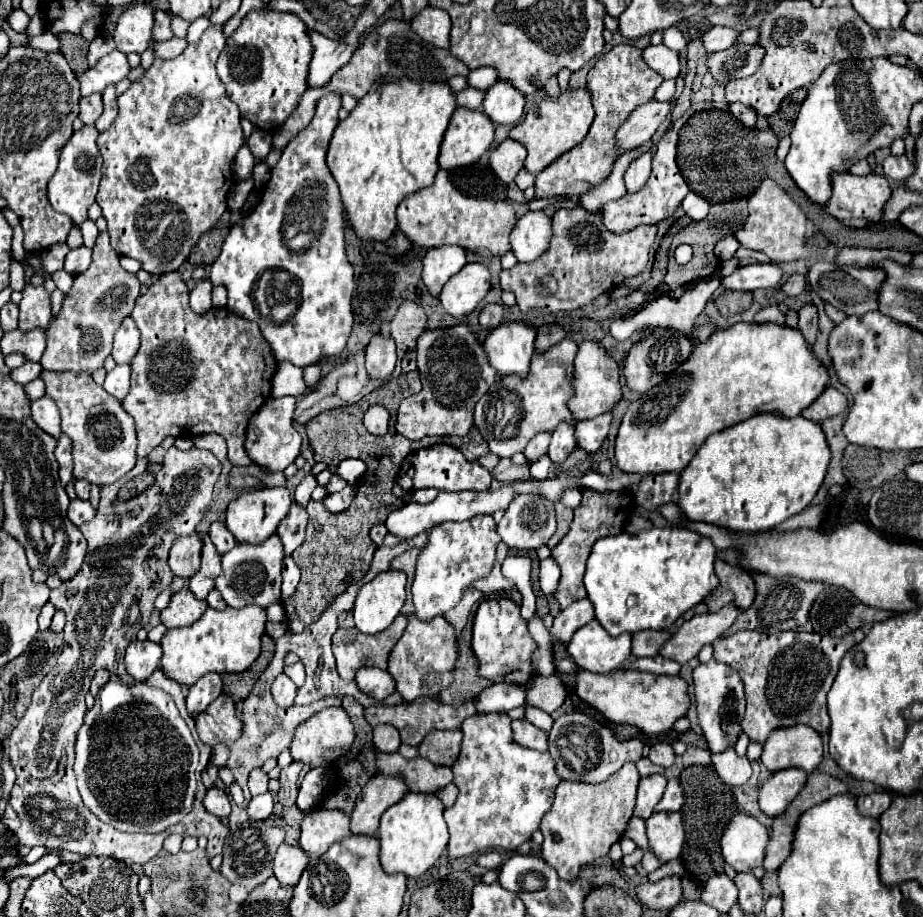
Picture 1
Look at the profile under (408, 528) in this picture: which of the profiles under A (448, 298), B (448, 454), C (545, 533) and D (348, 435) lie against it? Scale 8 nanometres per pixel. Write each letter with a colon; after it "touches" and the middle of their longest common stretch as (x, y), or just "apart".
A: apart
B: touches (464, 490)
C: touches (511, 501)
D: touches (393, 511)

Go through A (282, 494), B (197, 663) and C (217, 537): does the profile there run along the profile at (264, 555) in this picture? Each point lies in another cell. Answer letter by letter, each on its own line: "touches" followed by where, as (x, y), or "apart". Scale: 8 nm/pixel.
A: touches (257, 543)
B: touches (246, 606)
C: touches (230, 550)

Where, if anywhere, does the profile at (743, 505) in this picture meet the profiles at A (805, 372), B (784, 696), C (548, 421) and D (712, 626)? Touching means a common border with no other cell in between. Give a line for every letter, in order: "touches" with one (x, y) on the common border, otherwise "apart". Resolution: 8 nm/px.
A: touches (734, 425)
B: apart
C: apart
D: apart

